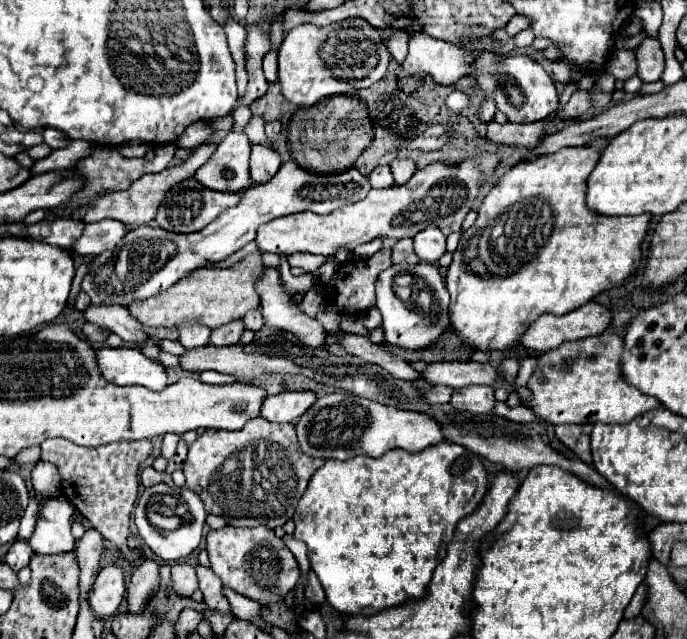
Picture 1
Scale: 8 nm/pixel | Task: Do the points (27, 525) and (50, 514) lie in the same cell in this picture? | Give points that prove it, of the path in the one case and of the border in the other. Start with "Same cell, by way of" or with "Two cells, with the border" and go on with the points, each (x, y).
Two cells, with the border (28, 541), (33, 536), (33, 533), (36, 529), (37, 521), (40, 519), (40, 506), (44, 502), (48, 502), (48, 500), (51, 500), (52, 498)

